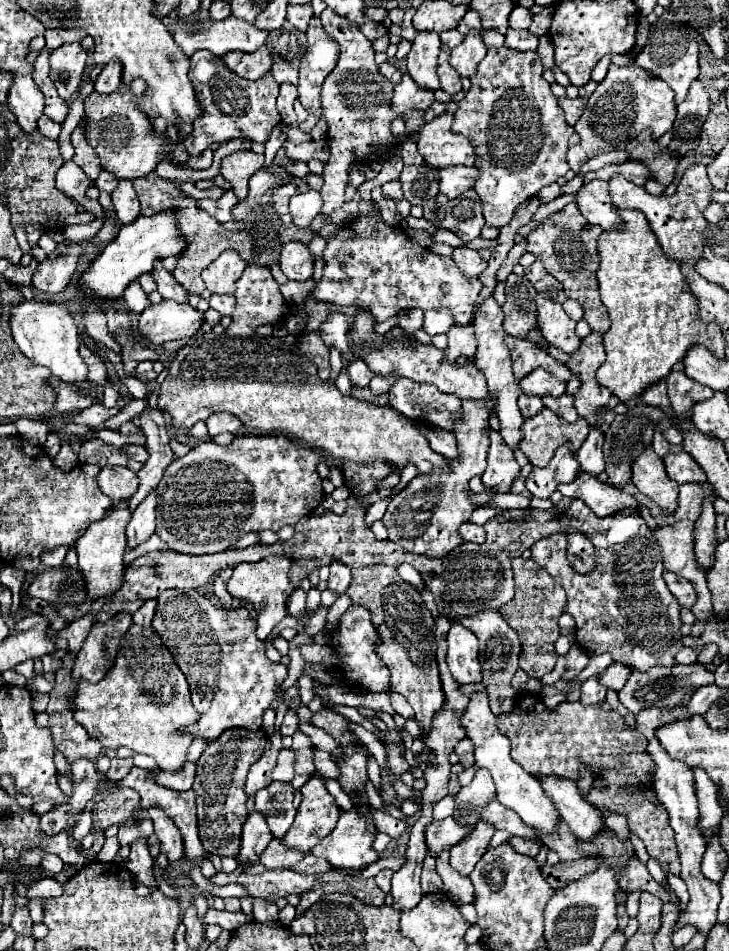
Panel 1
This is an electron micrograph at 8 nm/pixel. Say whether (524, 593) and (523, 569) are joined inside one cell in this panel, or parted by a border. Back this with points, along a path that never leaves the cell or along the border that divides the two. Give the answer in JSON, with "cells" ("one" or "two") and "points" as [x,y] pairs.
{"cells":"one","points":[[522,581]]}

